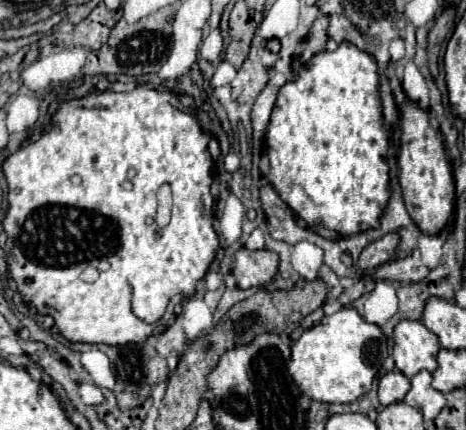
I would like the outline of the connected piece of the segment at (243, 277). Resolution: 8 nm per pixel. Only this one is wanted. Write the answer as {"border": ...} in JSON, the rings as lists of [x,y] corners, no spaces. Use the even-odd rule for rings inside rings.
{"border":[[[241,247],[235,253],[233,263],[233,275],[237,279],[239,289],[251,289],[251,287],[265,287],[269,285],[279,269],[279,255],[261,249],[261,251],[249,251]]]}

